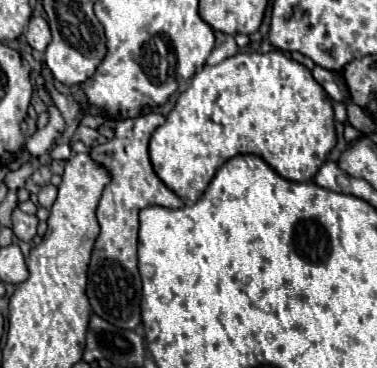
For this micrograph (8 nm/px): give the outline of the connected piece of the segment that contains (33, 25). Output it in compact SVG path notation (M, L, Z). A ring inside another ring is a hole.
M31 18L29 20L29 26L25 30L25 38L29 42L29 46L37 52L45 52L49 40L51 40L51 32L49 32L49 26L43 18Z

